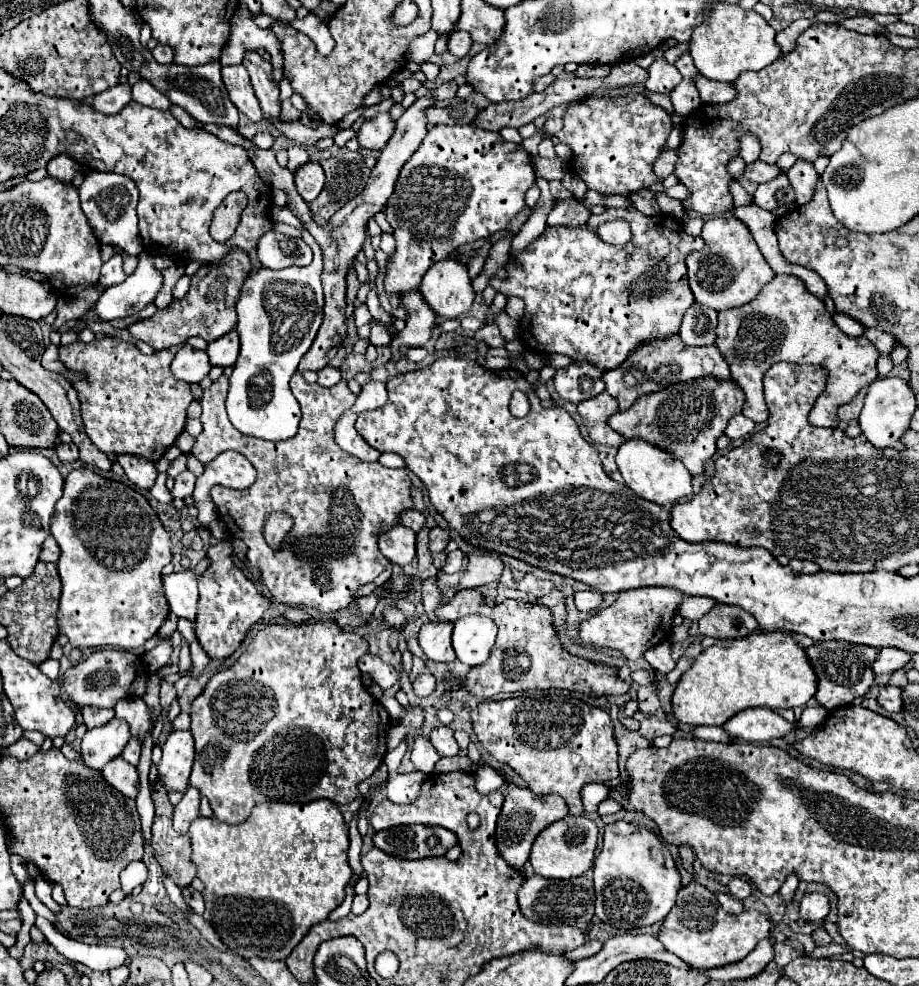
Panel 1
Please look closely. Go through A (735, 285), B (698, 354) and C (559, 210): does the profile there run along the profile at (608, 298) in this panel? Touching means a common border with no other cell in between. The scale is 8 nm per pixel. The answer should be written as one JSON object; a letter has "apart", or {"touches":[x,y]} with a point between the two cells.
{"A":{"touches":[687,268]},"B":{"touches":[638,348]},"C":{"touches":[570,226]}}

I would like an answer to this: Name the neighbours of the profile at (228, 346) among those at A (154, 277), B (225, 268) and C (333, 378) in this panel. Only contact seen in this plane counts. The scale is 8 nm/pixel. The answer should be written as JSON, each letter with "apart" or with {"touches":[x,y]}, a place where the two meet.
{"A":"apart","B":{"touches":[222,335]},"C":"apart"}

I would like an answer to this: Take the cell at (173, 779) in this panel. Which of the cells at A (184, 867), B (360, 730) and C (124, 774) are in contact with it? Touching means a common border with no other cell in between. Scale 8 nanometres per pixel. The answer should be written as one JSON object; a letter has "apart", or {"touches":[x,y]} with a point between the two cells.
{"A":{"touches":[162,785]},"B":{"touches":[193,756]},"C":"apart"}

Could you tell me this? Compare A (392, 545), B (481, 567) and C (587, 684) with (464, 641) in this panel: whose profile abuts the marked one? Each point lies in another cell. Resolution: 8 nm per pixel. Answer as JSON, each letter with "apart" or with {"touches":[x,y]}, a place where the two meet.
{"A":"apart","B":"apart","C":{"touches":[496,635]}}

